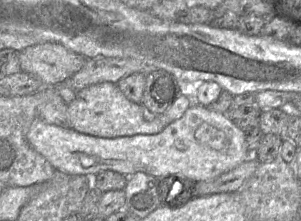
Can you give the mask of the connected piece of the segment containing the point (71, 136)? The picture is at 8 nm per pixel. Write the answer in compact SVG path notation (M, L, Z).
M199 104L191 105L181 118L166 125L160 133L154 135L138 134L128 137L101 138L36 119L28 129L27 140L56 171L68 175L96 175L101 171L110 170L124 177L142 172L158 179L177 176L193 182L201 182L214 179L252 157L246 142L245 131L235 125L227 114Z

